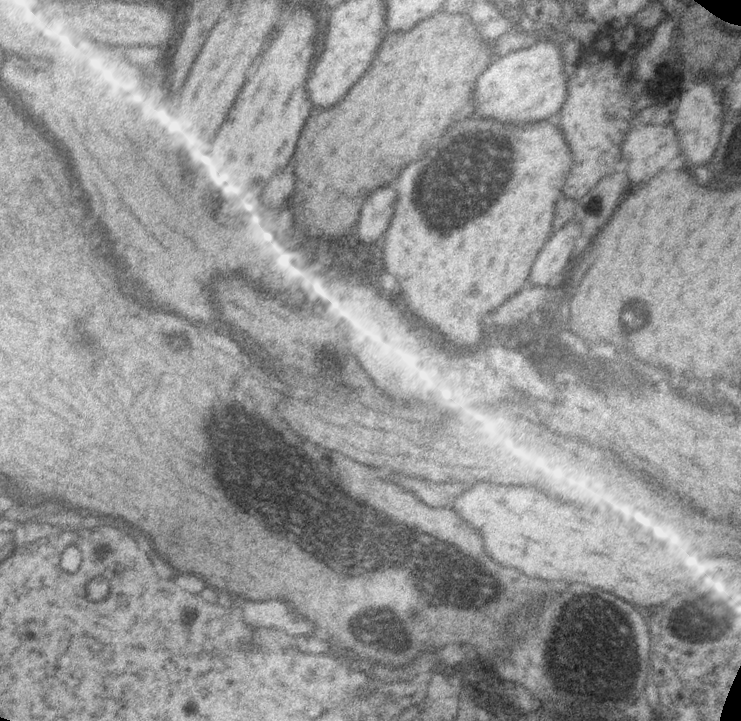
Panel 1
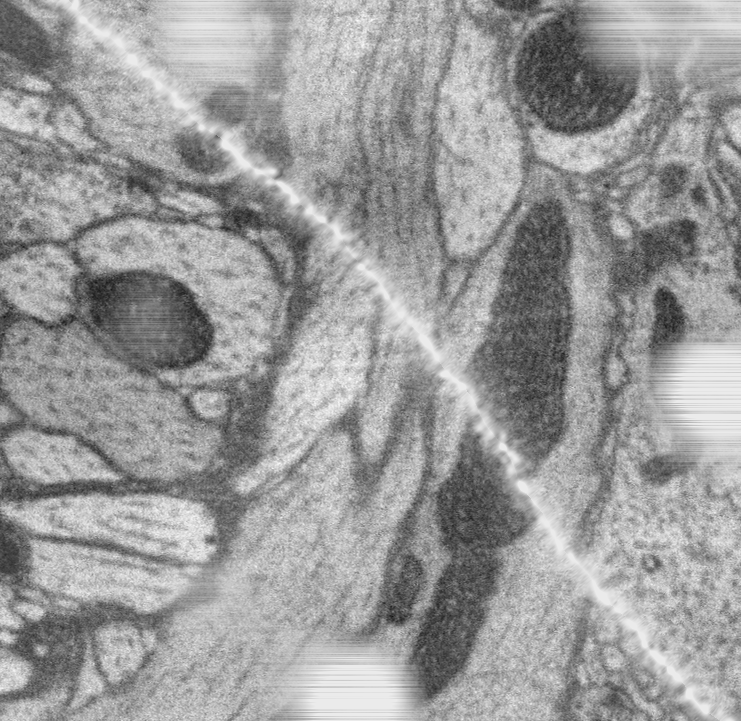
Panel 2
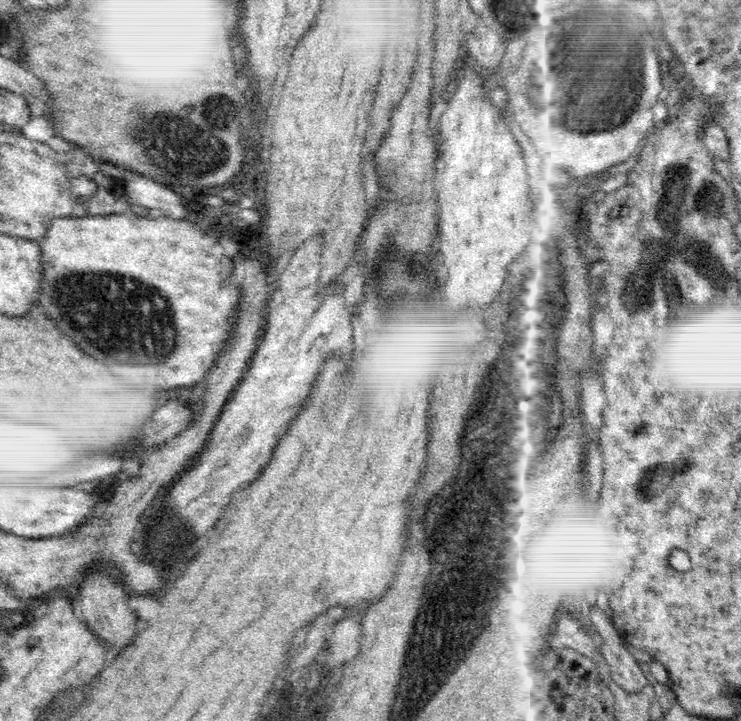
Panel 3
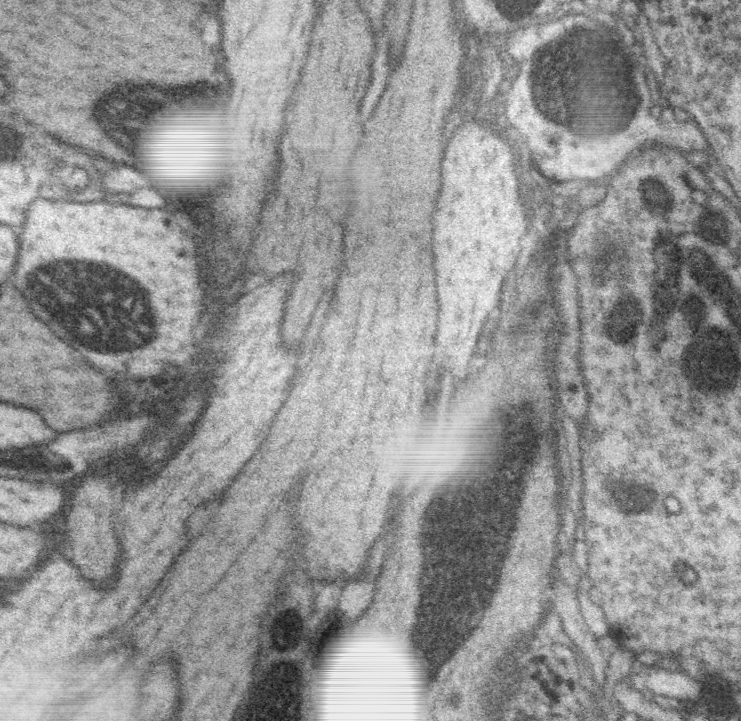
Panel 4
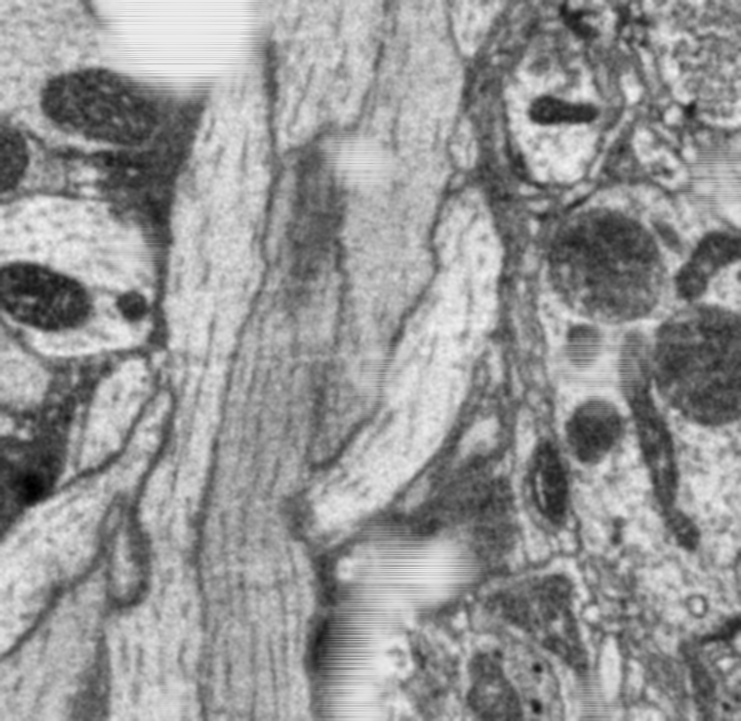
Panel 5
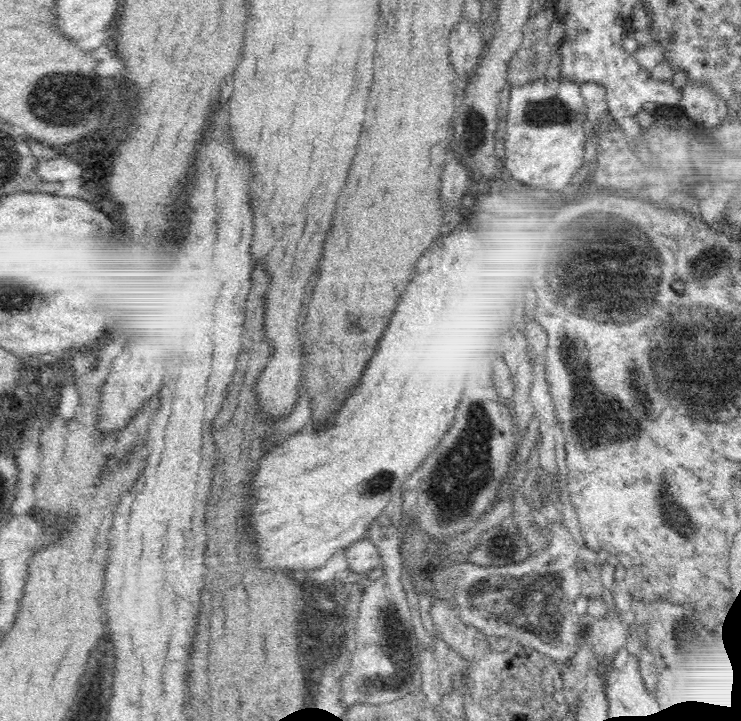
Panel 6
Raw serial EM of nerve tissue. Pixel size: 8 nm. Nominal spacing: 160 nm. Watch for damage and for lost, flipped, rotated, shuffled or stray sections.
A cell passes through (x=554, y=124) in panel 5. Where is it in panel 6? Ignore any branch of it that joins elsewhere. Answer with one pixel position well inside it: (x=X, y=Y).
(x=545, y=143)

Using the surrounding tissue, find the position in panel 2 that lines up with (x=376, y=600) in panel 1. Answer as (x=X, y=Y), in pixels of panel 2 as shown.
(x=590, y=287)

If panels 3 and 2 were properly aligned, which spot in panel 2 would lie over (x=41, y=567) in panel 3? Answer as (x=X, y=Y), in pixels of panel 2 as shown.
(x=47, y=565)

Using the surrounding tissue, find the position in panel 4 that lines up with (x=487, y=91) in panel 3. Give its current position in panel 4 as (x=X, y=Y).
(x=487, y=82)

